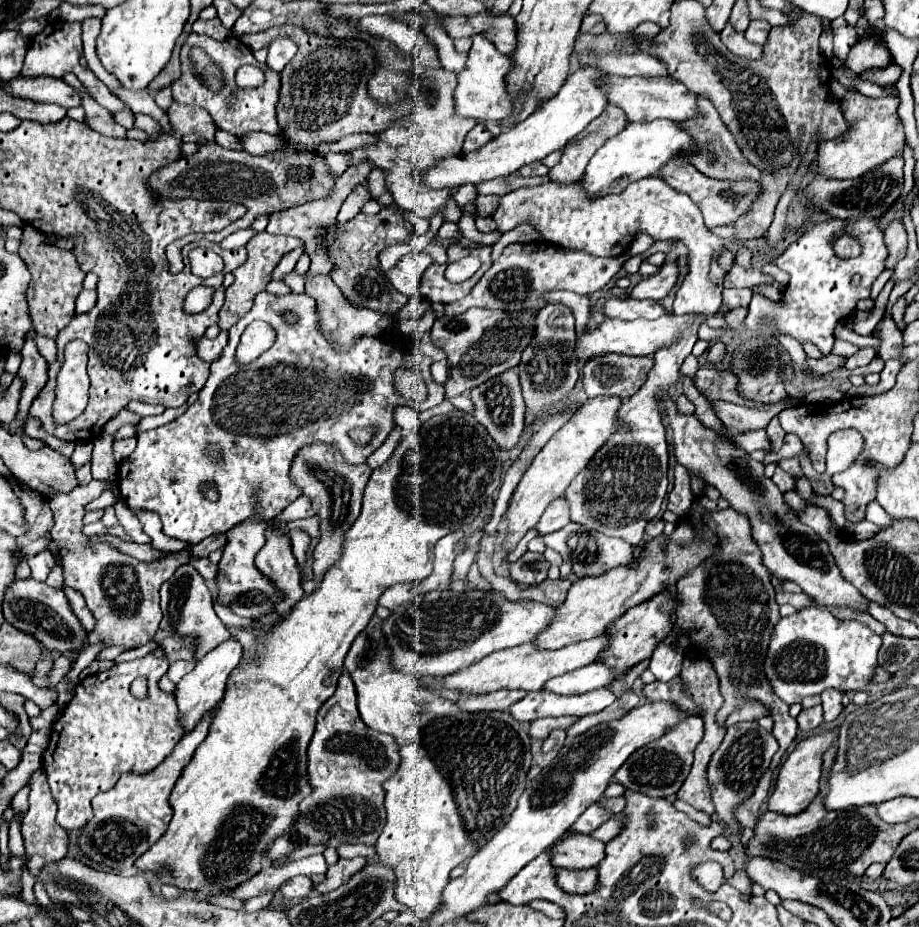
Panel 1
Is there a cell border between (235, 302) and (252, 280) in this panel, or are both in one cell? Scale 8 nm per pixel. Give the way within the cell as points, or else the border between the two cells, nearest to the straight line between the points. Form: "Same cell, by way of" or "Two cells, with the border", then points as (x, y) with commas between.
Same cell, by way of (245, 291)

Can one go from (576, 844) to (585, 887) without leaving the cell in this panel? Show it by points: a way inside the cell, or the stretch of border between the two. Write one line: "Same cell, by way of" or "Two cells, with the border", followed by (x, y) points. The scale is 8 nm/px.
Two cells, with the border (555, 867), (565, 868), (567, 869), (567, 871), (582, 871), (586, 868), (597, 867)

